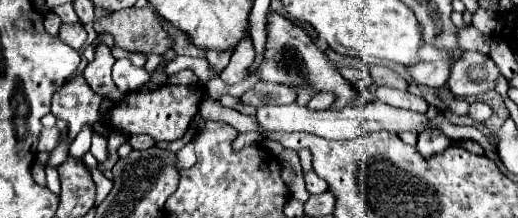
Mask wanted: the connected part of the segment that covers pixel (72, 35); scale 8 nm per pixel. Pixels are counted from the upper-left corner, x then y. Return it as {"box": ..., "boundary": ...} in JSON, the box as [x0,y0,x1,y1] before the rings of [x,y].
{"box":[58,23,87,49],"boundary":[[[63,23],[58,33],[59,39],[73,49],[81,49],[85,45],[87,33],[81,23]]]}

